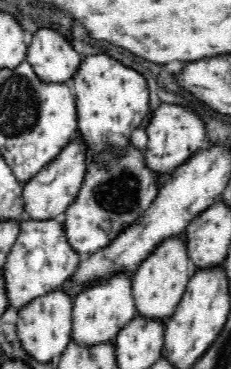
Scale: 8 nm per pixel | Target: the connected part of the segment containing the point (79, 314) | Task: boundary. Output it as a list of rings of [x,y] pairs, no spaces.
[[[119,276],[110,283],[99,284],[74,300],[71,321],[71,342],[87,348],[113,344],[120,331],[135,319],[135,304],[130,277]]]

